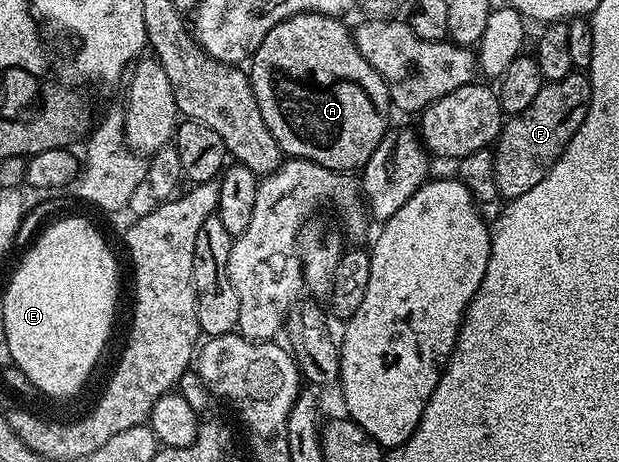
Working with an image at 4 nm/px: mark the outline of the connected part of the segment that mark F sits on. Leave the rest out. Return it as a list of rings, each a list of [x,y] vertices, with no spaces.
[[[574,71],[563,79],[542,84],[535,103],[521,113],[512,114],[502,124],[493,149],[495,183],[502,198],[512,199],[531,191],[539,179],[551,171],[567,143],[579,131],[591,103],[591,87],[584,72]]]

